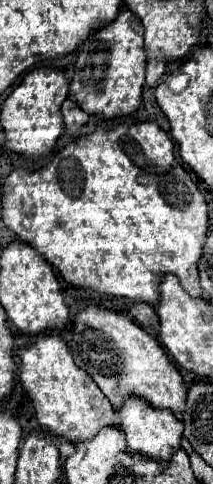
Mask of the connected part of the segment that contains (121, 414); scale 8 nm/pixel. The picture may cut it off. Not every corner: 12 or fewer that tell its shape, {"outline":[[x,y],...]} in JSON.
{"outline":[[129,395],[115,413],[129,449],[167,461],[183,423]]}

